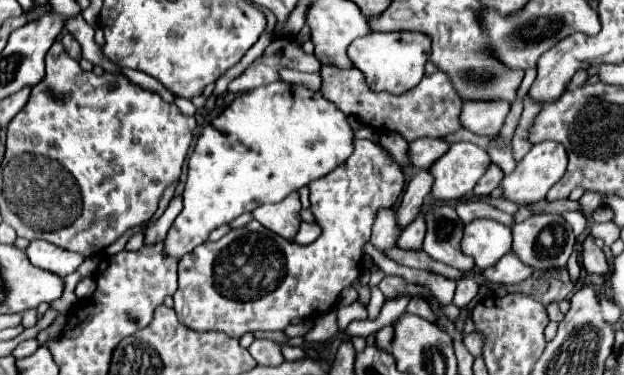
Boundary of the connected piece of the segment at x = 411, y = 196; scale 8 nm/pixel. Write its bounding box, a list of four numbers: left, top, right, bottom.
[397,168,433,228]

